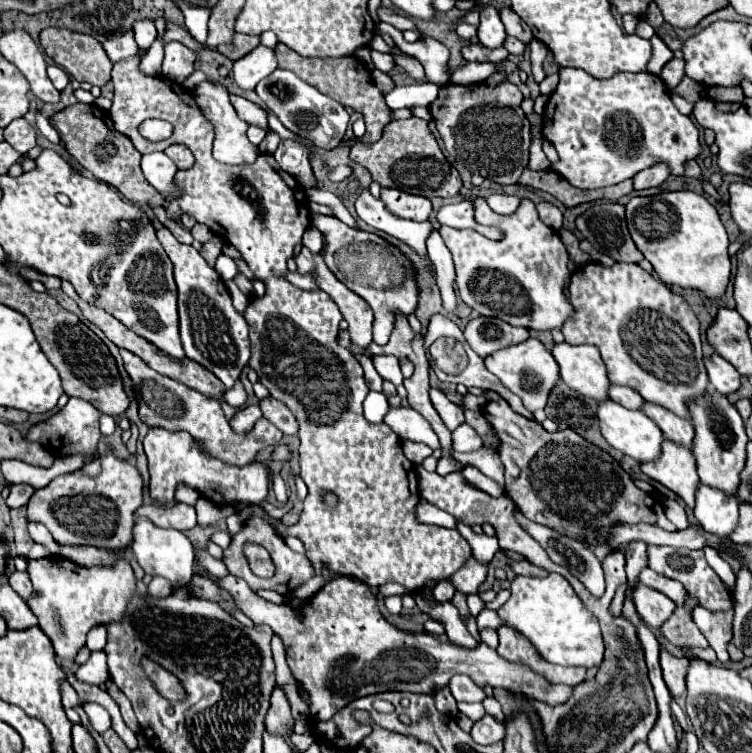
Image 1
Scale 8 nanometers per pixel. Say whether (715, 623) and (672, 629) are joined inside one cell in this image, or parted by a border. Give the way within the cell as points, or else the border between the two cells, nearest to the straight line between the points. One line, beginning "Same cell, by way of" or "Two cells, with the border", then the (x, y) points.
Two cells, with the border (698, 605), (690, 609), (690, 615), (692, 621), (695, 622), (697, 628), (699, 628), (699, 630), (703, 633), (703, 636), (707, 639), (709, 647)

